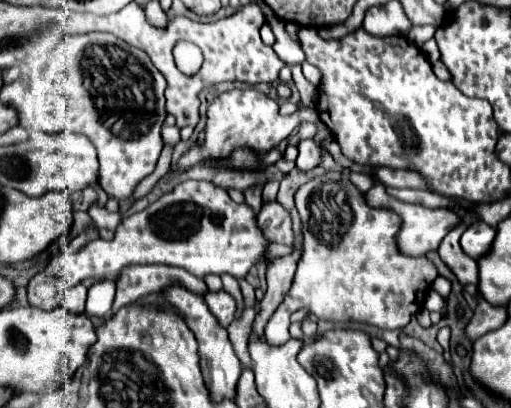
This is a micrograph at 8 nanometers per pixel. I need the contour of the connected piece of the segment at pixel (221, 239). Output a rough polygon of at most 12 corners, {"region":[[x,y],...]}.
{"region":[[185,180],[111,242],[61,252],[27,286],[41,310],[127,264],[243,278],[269,242],[247,202]]}

